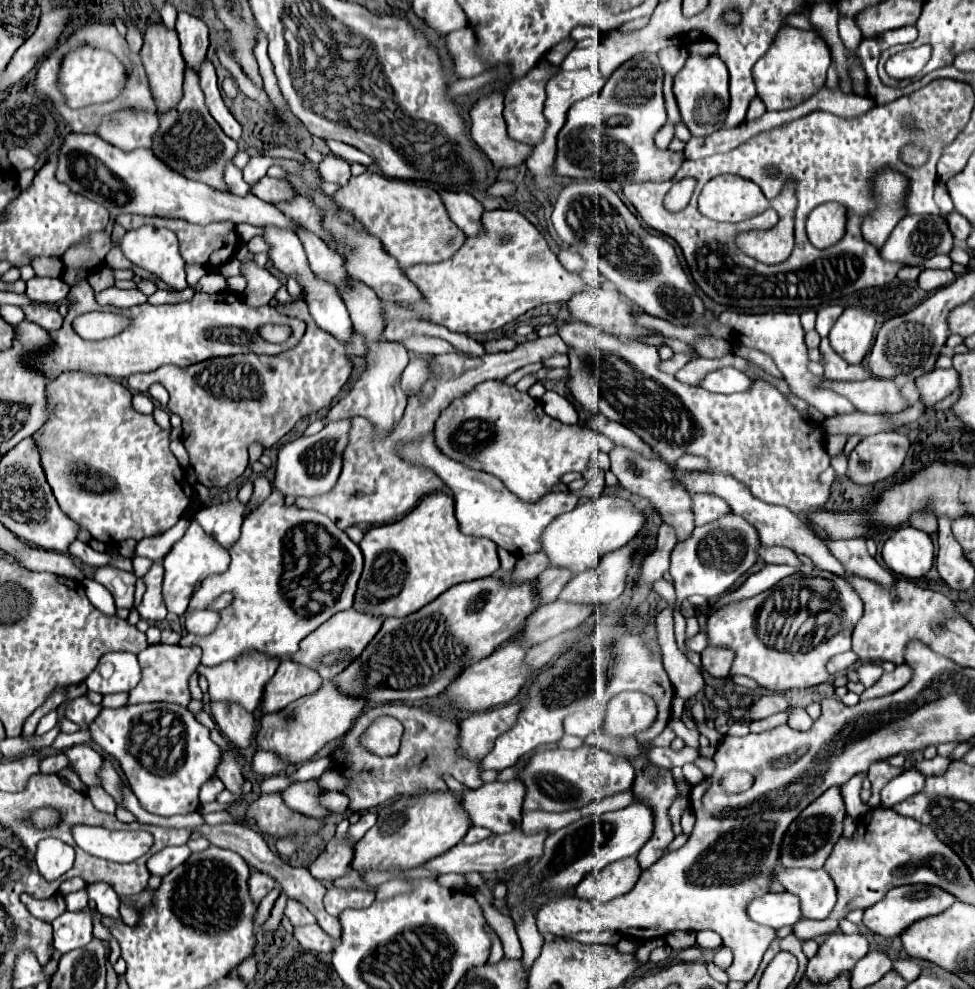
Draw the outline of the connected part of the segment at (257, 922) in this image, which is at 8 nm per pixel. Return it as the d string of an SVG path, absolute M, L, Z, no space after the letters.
M274 888L274 890L264 898L264 902L260 902L260 906L258 906L258 910L256 910L256 916L254 916L254 928L260 928L260 926L270 918L270 910L272 910L278 894L280 894L280 888Z

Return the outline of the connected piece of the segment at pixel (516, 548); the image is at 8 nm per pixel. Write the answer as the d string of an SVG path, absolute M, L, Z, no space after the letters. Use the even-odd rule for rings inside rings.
M428 434L424 442L416 442L416 446L408 446L408 450L404 450L404 458L408 458L408 462L424 462L426 466L432 466L432 470L436 470L442 482L450 486L456 500L456 518L464 534L490 538L500 548L516 556L538 552L542 548L542 534L552 522L552 518L576 508L580 500L580 496L576 496L574 492L552 492L548 494L548 498L544 498L544 502L536 502L536 506L528 506L526 502L520 502L514 494L510 494L506 486L498 482L498 478L494 478L492 474L468 470L460 466L460 462L452 462L448 456L440 454L440 450L434 444L434 434Z

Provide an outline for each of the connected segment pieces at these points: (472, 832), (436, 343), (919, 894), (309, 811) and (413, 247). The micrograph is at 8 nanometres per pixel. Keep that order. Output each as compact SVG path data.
M472 826L462 840L464 840L466 844L472 844L472 842L480 842L480 840L488 838L488 834L492 834L492 832L488 832L486 828L480 828L480 826Z
M410 336L408 340L404 340L404 346L410 352L416 354L426 354L426 356L438 356L438 354L458 354L458 356L470 356L466 352L460 352L458 348L454 348L450 342L440 340L440 338L428 338L428 336Z
M928 884L898 886L898 888L892 888L884 896L884 900L880 900L878 904L864 910L864 924L874 934L880 934L886 938L896 938L896 936L902 936L914 922L928 918L928 916L934 916L934 914L940 914L940 912L948 910L954 902L956 902L956 896L952 896L950 892L946 892L938 886L928 886Z
M298 782L298 784L292 784L288 786L286 790L280 792L282 800L292 808L292 810L298 810L300 814L306 814L306 816L328 816L330 810L326 810L324 806L320 806L316 802L316 794L320 792L320 788L316 786L316 782Z
M364 172L352 176L346 186L330 196L334 206L342 212L350 212L364 230L382 242L382 248L398 260L400 270L414 264L434 264L452 258L456 250L466 242L466 234L452 222L440 194L426 186L404 180L390 180L376 172Z

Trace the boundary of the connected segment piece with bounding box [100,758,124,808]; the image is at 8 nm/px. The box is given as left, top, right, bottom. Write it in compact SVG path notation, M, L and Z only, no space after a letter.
M106 758L106 762L104 762L104 770L100 772L100 778L102 778L102 788L116 800L116 804L118 804L118 808L124 808L122 806L122 780L120 780L120 776L118 776L118 772L114 770L114 766L112 766L112 762Z

